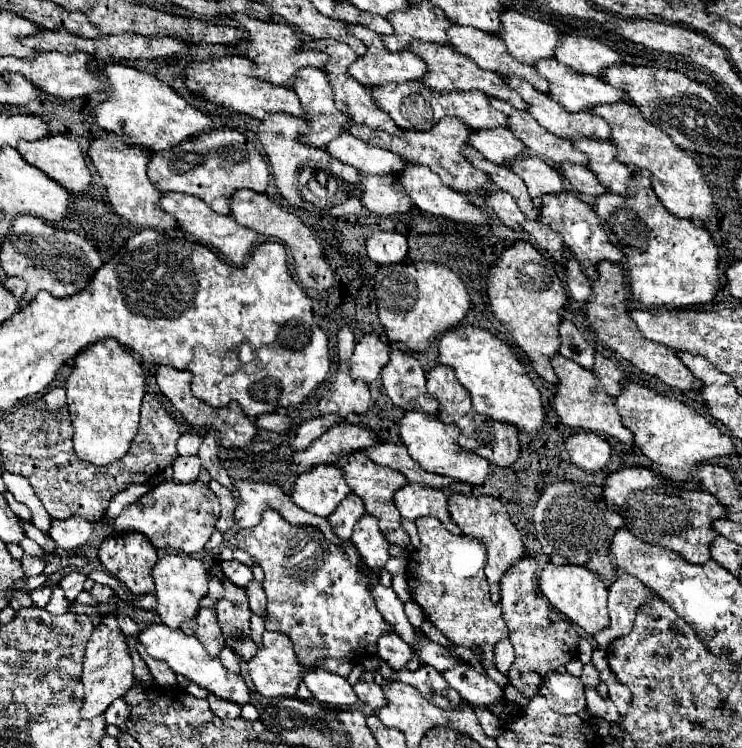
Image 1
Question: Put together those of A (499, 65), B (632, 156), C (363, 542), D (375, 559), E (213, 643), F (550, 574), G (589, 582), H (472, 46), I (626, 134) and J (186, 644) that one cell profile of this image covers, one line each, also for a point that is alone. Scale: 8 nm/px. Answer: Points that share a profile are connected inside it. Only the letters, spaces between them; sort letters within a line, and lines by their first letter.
A H
B I
C D
E
F G
J

